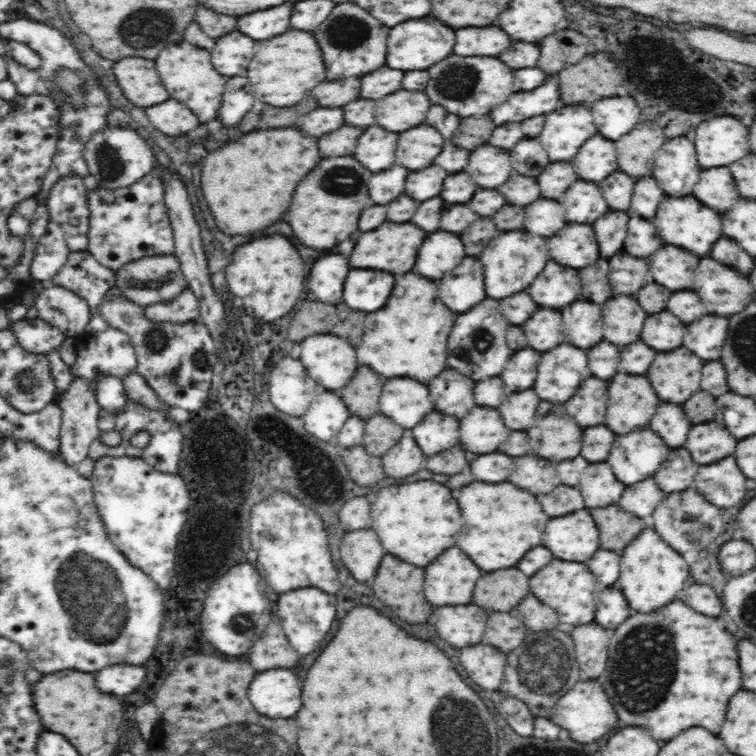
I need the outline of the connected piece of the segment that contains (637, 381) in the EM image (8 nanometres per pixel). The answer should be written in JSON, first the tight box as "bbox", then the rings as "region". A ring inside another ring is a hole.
{"bbox":[606,374,660,434],"region":[[[616,374],[608,384],[606,426],[616,434],[644,428],[658,404],[660,400],[646,376]]]}

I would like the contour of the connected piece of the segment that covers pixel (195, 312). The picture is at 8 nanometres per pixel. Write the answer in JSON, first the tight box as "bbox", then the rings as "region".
{"bbox":[144,289,201,326],"region":[[[184,289],[171,301],[160,301],[144,307],[144,314],[152,322],[171,322],[174,326],[184,322],[201,321],[196,295]]]}

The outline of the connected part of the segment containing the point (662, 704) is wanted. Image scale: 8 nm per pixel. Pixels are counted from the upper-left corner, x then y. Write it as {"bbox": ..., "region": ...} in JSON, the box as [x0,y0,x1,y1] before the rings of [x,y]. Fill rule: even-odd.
{"bbox":[596,600,742,740],"region":[[[674,600],[650,614],[636,614],[622,622],[610,636],[608,652],[610,656],[604,674],[596,680],[604,686],[618,718],[624,724],[646,726],[656,740],[670,740],[690,726],[704,726],[718,734],[726,718],[728,700],[742,690],[738,650],[732,634],[718,628],[714,618],[694,612],[680,600]]]}

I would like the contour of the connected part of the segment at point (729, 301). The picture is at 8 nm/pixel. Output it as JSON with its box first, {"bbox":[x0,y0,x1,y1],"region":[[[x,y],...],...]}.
{"bbox":[694,258,754,316],"region":[[[712,258],[700,260],[694,280],[694,290],[710,314],[732,316],[754,300],[754,288],[748,278]]]}

